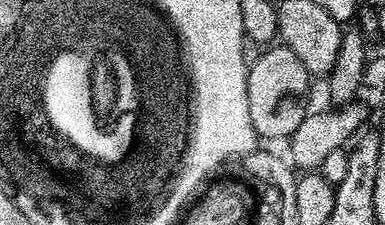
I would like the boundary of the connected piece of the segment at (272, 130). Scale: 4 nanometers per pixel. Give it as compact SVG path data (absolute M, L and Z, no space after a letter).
M283 43L265 48L261 53L264 54L256 62L253 60L248 67L246 95L250 103L250 123L257 138L288 139L298 130L299 124L306 116L303 97L308 89L310 75L302 59L298 59L298 55L294 55L294 51L290 51Z

